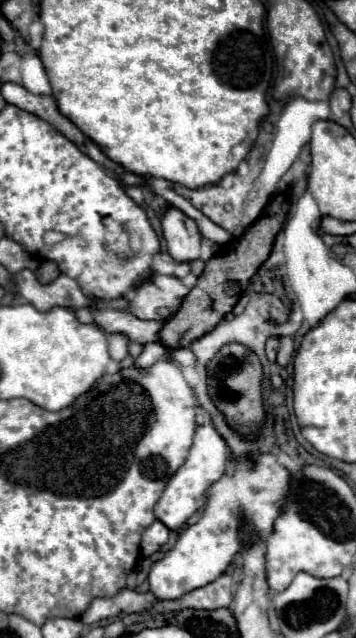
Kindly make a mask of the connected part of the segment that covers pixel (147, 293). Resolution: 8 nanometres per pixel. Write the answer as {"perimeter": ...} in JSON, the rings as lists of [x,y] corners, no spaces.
{"perimeter":[[[156,274],[136,290],[130,310],[142,320],[164,322],[180,308],[186,294],[188,288],[178,278]]]}

